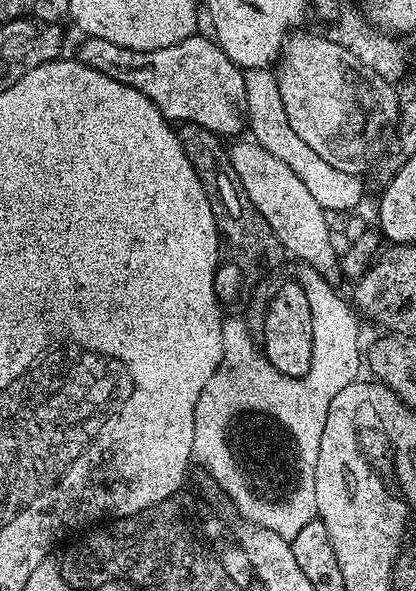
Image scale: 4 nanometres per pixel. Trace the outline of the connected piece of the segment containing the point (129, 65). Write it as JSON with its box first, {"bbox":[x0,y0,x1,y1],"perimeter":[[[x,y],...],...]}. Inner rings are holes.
{"bbox":[75,35,249,138],"perimeter":[[[201,35],[146,52],[115,46],[107,38],[85,36],[75,59],[91,70],[99,70],[99,74],[107,74],[107,78],[115,78],[115,82],[123,82],[123,86],[139,90],[170,122],[198,124],[222,138],[240,137],[246,131],[249,111],[245,72],[227,58],[216,39]]]}

